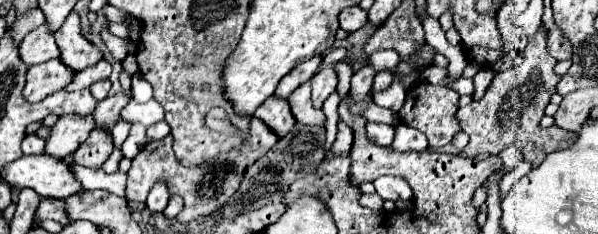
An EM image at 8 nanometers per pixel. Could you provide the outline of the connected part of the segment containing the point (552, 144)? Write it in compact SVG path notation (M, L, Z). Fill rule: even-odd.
M540 24L538 32L530 38L528 46L524 48L522 64L498 74L498 78L492 80L482 100L472 100L468 106L462 106L458 110L460 128L470 139L469 144L462 150L463 157L475 158L480 153L499 154L506 146L516 144L522 150L524 160L532 162L532 166L536 168L538 164L542 164L548 152L572 146L576 138L574 132L562 130L558 126L538 126L540 118L544 116L544 108L550 102L550 96L556 92L556 84L560 80L560 76L554 74L556 60L546 50L546 36L548 30L544 28L544 24Z

